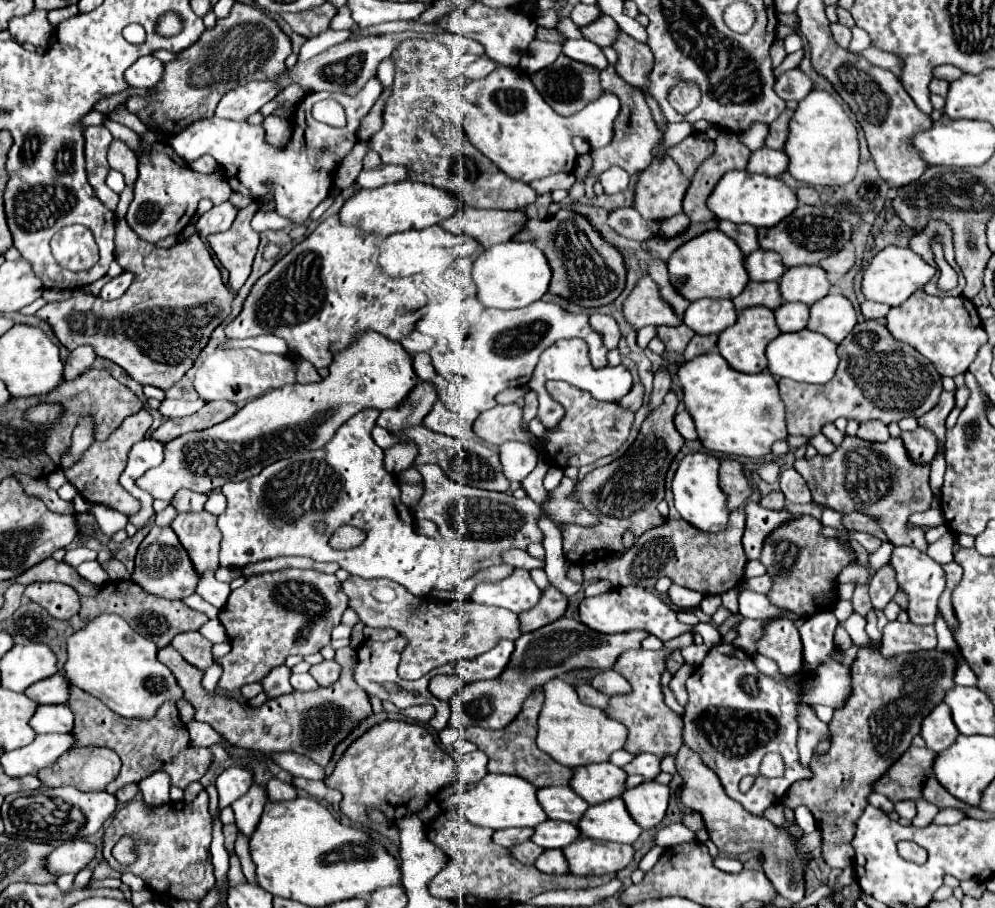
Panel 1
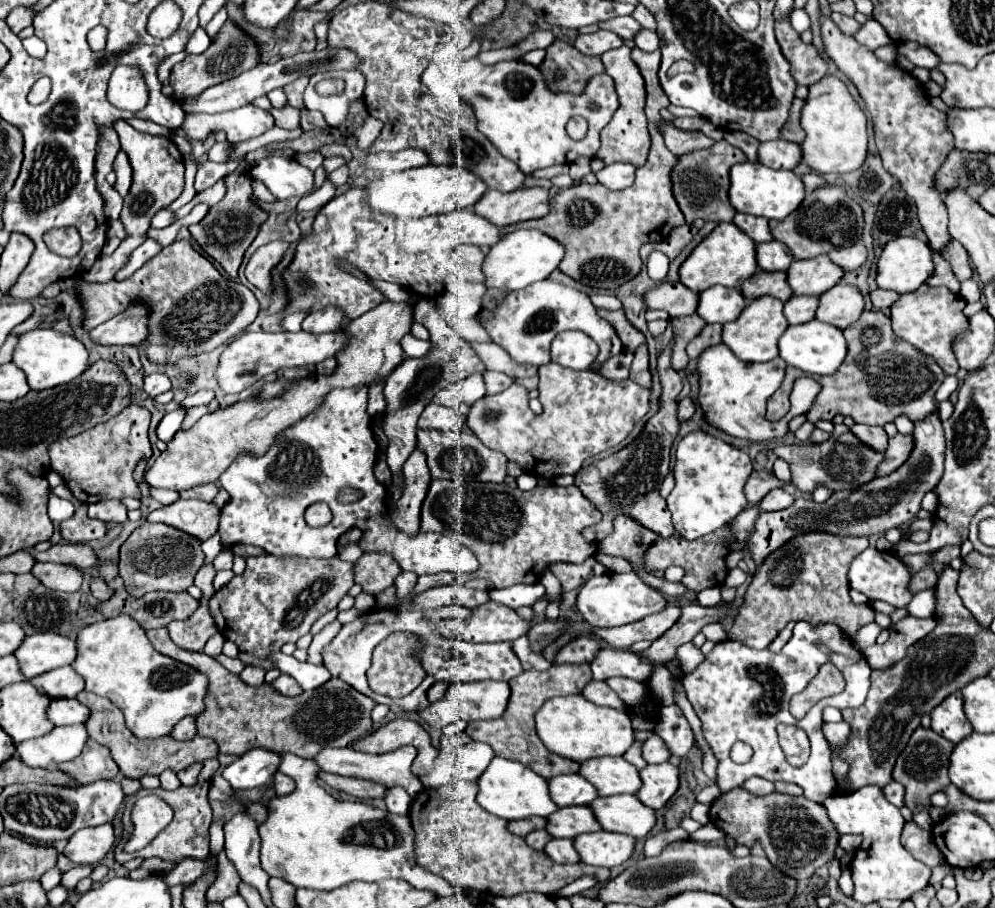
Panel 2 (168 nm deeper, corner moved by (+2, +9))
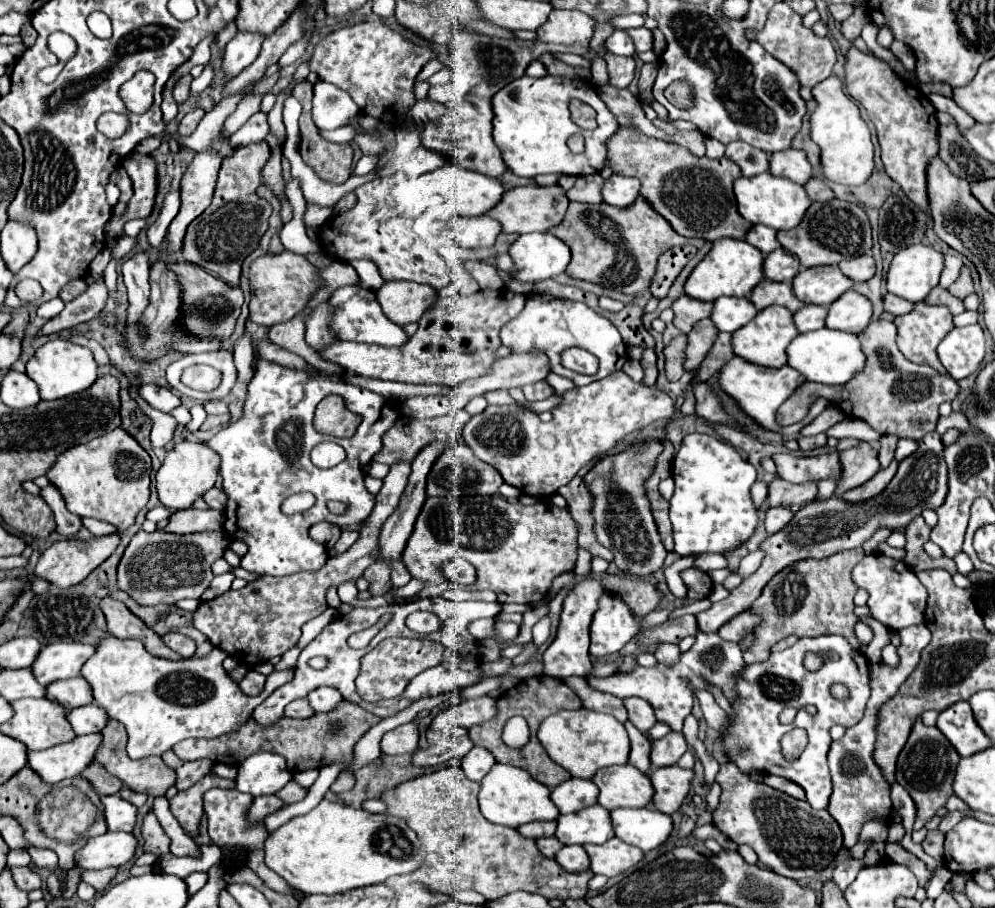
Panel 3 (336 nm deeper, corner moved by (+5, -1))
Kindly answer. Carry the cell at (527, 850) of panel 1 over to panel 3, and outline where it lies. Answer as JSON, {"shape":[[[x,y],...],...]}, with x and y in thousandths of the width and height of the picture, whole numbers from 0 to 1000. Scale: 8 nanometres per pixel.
{"shape":[[[559,922],[539,924],[539,931],[541,931],[541,935],[545,937],[545,942],[549,942],[549,944],[557,944],[557,942],[565,935],[565,928],[563,928]]]}

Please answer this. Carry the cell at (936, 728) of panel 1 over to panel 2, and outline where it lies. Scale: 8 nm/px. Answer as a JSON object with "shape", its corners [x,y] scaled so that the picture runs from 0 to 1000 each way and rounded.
{"shape":[[[962,761],[954,765],[942,781],[936,783],[936,801],[946,812],[952,812],[954,816],[962,818],[978,807],[978,801],[974,798],[974,792],[968,783],[968,765]]]}

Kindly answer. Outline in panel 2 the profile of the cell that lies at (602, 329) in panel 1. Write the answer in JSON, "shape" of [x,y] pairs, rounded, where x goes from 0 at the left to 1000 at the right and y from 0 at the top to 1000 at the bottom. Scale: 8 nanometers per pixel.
{"shape":[[[596,325],[594,327],[598,338],[608,338],[608,340],[624,340],[624,331],[616,325]]]}

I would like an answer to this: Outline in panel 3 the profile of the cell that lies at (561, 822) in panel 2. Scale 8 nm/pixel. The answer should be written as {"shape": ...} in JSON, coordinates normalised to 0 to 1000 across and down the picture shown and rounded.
{"shape":[[[595,887],[579,895],[563,898],[557,920],[565,931],[609,928],[611,924],[617,922],[613,895],[603,887]]]}

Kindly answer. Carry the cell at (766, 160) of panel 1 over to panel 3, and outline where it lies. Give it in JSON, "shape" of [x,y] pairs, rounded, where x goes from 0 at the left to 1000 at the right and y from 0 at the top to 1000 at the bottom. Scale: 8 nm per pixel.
{"shape":[[[790,164],[774,171],[774,191],[778,195],[788,195],[808,204],[816,195],[816,182],[812,180],[808,166]]]}

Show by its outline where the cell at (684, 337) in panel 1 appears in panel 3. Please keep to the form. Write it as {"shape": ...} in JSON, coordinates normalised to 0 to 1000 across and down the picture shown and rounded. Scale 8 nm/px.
{"shape":[[[706,351],[702,358],[695,360],[695,365],[691,367],[691,382],[689,382],[689,400],[687,400],[689,411],[695,411],[704,402],[704,398],[714,387],[720,369],[722,365],[714,351]]]}

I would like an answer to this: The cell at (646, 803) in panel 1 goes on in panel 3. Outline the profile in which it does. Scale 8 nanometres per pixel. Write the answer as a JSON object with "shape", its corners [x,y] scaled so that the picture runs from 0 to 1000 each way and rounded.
{"shape":[[[681,843],[657,847],[653,851],[653,860],[657,865],[657,878],[655,878],[657,891],[669,898],[681,893],[691,876],[695,856],[697,856],[695,847],[683,847]]]}

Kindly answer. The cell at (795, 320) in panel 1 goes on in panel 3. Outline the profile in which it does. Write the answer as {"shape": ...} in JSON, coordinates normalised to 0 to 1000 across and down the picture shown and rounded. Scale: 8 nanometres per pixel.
{"shape":[[[808,336],[804,343],[798,345],[798,358],[804,367],[812,367],[812,365],[820,365],[828,360],[828,351],[830,351],[832,340],[830,338],[818,338],[818,336]]]}

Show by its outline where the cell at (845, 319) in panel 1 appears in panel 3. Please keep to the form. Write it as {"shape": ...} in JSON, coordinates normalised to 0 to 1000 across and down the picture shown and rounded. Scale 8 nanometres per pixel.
{"shape":[[[854,318],[850,320],[850,325],[846,325],[846,329],[840,329],[832,338],[830,360],[862,369],[874,356],[874,349],[876,349],[874,331],[868,325]]]}

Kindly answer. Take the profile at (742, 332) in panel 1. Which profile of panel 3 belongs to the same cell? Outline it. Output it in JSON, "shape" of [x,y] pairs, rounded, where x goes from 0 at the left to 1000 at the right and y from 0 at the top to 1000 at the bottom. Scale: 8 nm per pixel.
{"shape":[[[774,336],[766,343],[762,343],[762,347],[752,358],[748,358],[736,367],[738,391],[742,391],[744,395],[750,395],[752,400],[764,402],[764,404],[786,404],[786,402],[790,402],[790,382],[800,369],[802,369],[802,365],[798,362],[796,345],[790,338]]]}

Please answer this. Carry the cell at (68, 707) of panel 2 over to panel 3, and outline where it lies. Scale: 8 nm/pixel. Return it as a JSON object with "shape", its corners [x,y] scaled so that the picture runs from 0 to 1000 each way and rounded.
{"shape":[[[90,774],[90,776],[66,783],[66,792],[76,809],[86,809],[86,807],[103,805],[103,801],[109,796],[111,790],[103,779],[98,779],[96,774]]]}

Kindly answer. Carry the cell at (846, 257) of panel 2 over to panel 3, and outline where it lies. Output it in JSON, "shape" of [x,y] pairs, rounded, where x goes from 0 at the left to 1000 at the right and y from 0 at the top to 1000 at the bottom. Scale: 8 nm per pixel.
{"shape":[[[866,281],[866,283],[858,283],[858,285],[850,285],[844,292],[844,298],[854,305],[856,309],[872,309],[880,294],[878,294],[878,285],[874,281]]]}

